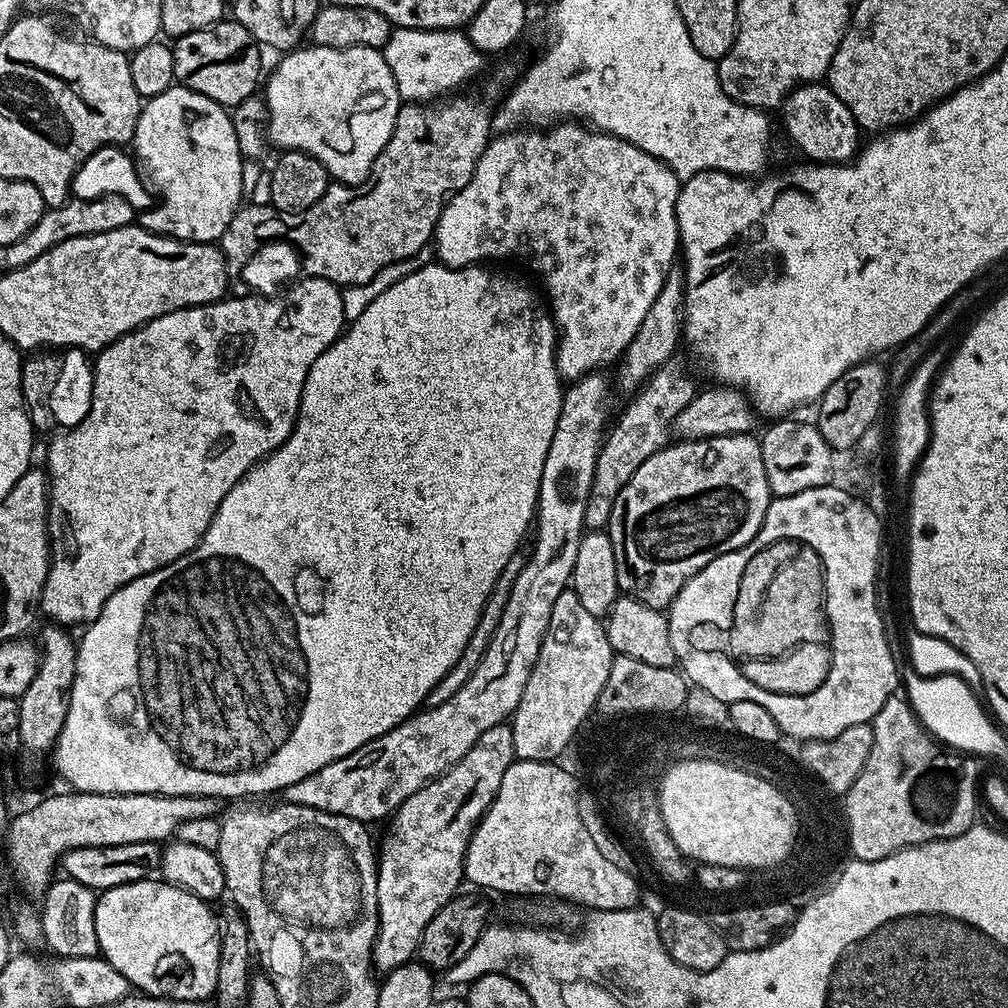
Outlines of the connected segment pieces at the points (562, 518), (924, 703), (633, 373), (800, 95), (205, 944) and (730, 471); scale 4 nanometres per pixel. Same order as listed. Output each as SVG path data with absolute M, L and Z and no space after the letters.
M600 370L589 372L587 376L571 381L564 389L558 426L554 426L554 438L550 442L550 450L546 450L546 466L542 466L534 517L536 545L532 548L532 557L529 555L525 559L518 578L514 578L506 610L502 610L502 622L498 622L498 630L482 662L478 662L478 670L474 670L466 686L462 686L462 690L458 690L454 698L442 702L442 706L425 707L417 711L394 730L354 750L354 754L346 754L346 758L338 758L338 762L330 762L330 766L322 766L322 770L314 770L314 774L302 778L302 782L294 782L294 786L283 789L282 796L287 803L310 806L314 810L354 818L361 822L384 820L387 816L389 819L402 806L402 802L406 802L406 798L410 798L437 776L443 776L450 771L470 750L470 746L474 746L474 742L478 742L478 738L486 734L486 730L505 723L515 712L522 698L522 690L526 690L526 682L530 682L534 662L538 662L538 654L550 626L550 614L554 614L554 602L558 594L569 591L572 583L574 562L578 558L578 542L585 531L586 502L590 498L590 486L594 482L594 466L610 424L608 411L612 408L614 384L604 374Z
M908 666L902 672L902 688L920 723L941 745L960 752L965 748L978 748L1000 753L1004 749L1003 740L992 731L983 713L980 713L980 709L986 705L981 693L972 690L970 683L964 682L962 678L948 673L923 676Z
M673 270L669 272L662 290L658 290L658 298L650 306L646 318L642 318L642 326L638 326L638 334L626 346L624 355L619 357L615 365L616 376L614 384L627 394L632 394L641 386L648 383L648 379L656 373L661 365L673 359L676 343L682 340L682 309L684 306L684 274L683 271Z
M824 82L802 84L792 89L784 99L784 128L788 136L805 152L807 159L822 164L842 164L851 161L861 147L862 129L854 114L846 110L846 102L834 94Z
M149 878L107 888L105 892L97 895L96 909L94 910L94 930L98 930L100 955L104 957L106 962L110 962L110 966L114 966L114 970L118 970L118 974L122 974L122 978L128 980L129 985L137 993L146 996L161 996L167 1000L208 1000L215 997L216 983L218 982L218 958L220 957L220 925L218 916L215 916L208 908L211 908L209 901L190 894L185 888L169 884L163 878Z
M755 435L707 436L704 440L680 440L660 448L650 458L646 458L646 462L642 462L642 466L638 466L638 470L634 470L634 478L630 478L630 482L626 482L626 486L622 486L622 494L618 494L618 498L614 502L614 510L608 519L606 531L610 542L614 542L614 562L618 570L621 593L646 602L646 606L651 608L667 609L672 599L678 594L678 590L682 590L682 586L686 586L686 582L690 578L694 578L694 574L698 574L698 570L702 570L710 562L714 562L714 558L727 552L736 552L751 542L754 534L758 534L758 530L763 526L766 510L773 499L770 486L766 482L766 466L762 466L760 442Z

